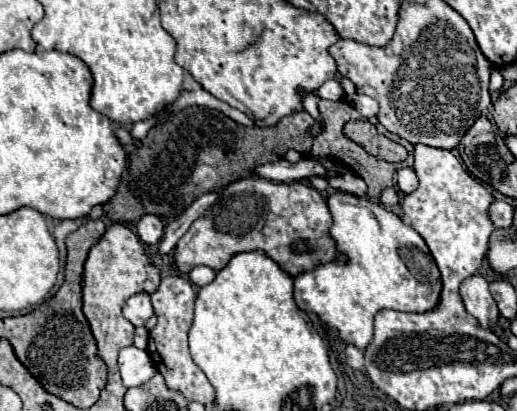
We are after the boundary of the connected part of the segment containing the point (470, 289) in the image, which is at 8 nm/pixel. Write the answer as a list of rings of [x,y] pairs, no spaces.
[[[480,275],[468,277],[460,285],[460,297],[466,311],[480,323],[480,327],[492,331],[498,325],[500,311],[488,289],[488,281]]]

